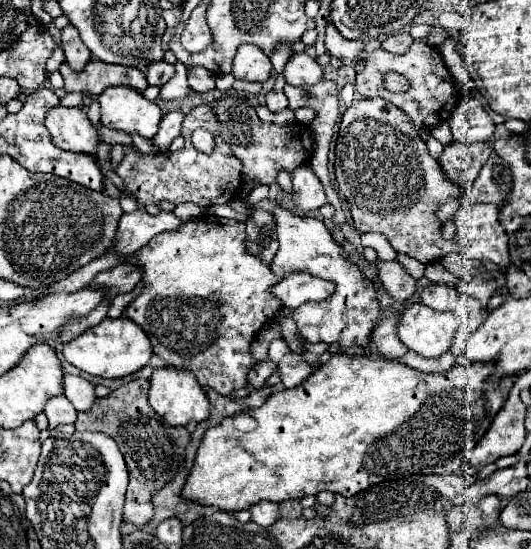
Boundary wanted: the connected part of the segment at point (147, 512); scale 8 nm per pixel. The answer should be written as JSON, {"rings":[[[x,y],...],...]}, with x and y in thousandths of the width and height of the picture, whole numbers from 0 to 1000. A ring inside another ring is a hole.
{"rings":[[[252,690],[222,709],[215,709],[203,723],[192,723],[177,734],[169,749],[147,752],[139,770],[143,785],[203,789],[218,800],[245,862],[245,883],[234,916],[234,949],[271,960],[290,942],[286,902],[301,894],[316,876],[331,869],[347,843],[347,818],[358,803],[358,789],[350,778],[324,778],[298,760],[279,738],[279,690]]]}

